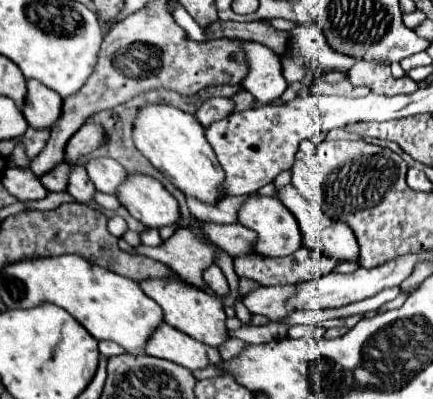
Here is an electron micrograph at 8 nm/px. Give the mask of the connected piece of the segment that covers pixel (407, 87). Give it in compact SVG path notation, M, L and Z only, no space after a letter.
M357 62L347 72L347 80L353 86L369 88L373 94L395 96L395 94L415 92L415 82L409 76L395 80L389 72L389 66L375 66L373 62Z

